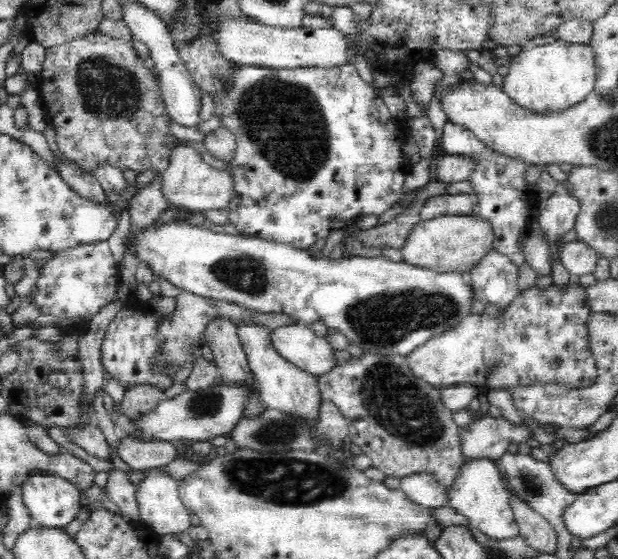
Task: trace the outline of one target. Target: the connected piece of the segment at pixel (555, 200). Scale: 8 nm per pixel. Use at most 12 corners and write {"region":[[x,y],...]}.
{"region":[[560,188],[540,202],[537,222],[548,240],[574,229],[581,203]]}

